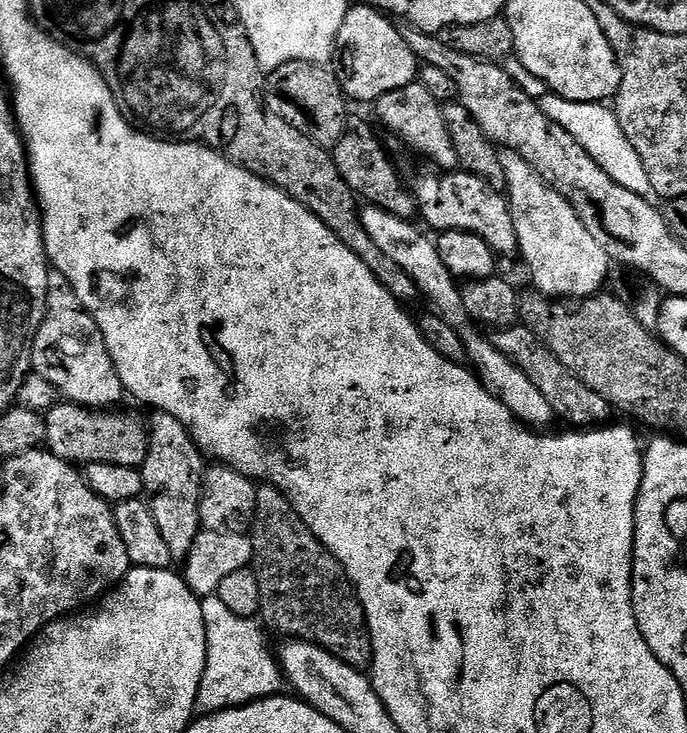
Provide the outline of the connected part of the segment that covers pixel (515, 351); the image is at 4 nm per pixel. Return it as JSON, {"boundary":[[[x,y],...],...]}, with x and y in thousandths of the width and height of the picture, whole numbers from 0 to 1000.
{"boundary":[[[761,445],[729,446],[715,454],[713,462],[729,483],[742,488],[742,494],[748,494],[748,499],[754,499],[754,505],[760,505],[760,510],[766,510],[766,516],[771,516],[783,532],[789,532],[795,548],[801,548],[805,569],[815,572],[817,568],[827,577],[822,580],[838,587],[854,587],[886,577],[885,566],[894,562],[891,553],[882,548],[882,543],[876,543],[876,538],[859,532],[853,521],[824,505],[824,499],[818,499],[818,494],[812,494],[806,482],[787,467],[783,456]]]}

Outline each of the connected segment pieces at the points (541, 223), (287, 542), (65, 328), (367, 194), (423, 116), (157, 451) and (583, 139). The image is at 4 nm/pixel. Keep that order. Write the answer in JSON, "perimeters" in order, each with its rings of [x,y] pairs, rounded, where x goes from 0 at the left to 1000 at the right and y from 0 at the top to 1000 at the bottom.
{"perimeters":[[[[728,202],[726,210],[739,250],[737,269],[747,295],[748,314],[753,317],[754,344],[757,349],[763,348],[760,360],[771,372],[771,382],[774,377],[776,385],[780,386],[776,387],[779,397],[805,407],[825,407],[833,412],[854,409],[857,404],[869,402],[878,394],[873,392],[878,390],[879,381],[885,377],[885,364],[888,364],[882,341],[876,341],[876,336],[870,336],[865,319],[859,319],[859,314],[853,314],[853,308],[847,308],[847,297],[841,297],[836,281],[830,281],[830,276],[824,276],[824,270],[818,270],[818,265],[805,259],[782,237],[777,226],[771,226],[771,221],[766,221],[766,216],[760,216],[741,202]]],[[[386,659],[371,670],[364,774],[376,789],[376,805],[381,805],[383,850],[409,862],[409,869],[463,879],[498,903],[523,914],[534,913],[541,903],[541,872],[524,819],[501,775],[473,750],[469,739],[463,739],[445,712],[434,707],[413,673],[397,660]]],[[[80,368],[70,374],[70,422],[64,430],[61,445],[54,450],[47,473],[47,508],[67,516],[80,527],[89,542],[108,551],[119,551],[125,557],[163,559],[170,555],[183,536],[172,516],[172,505],[160,488],[160,477],[154,477],[154,467],[148,461],[148,450],[143,450],[137,434],[119,417],[108,390],[102,390],[102,379]]],[[[508,160],[505,177],[483,203],[492,235],[520,269],[533,270],[540,280],[565,291],[601,302],[608,292],[607,274],[594,256],[585,255],[578,232],[547,186],[543,175],[527,161]]],[[[610,112],[592,115],[585,123],[574,123],[546,138],[547,158],[578,186],[590,191],[606,207],[613,207],[623,218],[630,218],[633,228],[640,232],[658,232],[667,225],[659,190],[645,164],[643,142],[636,138],[620,117]]],[[[223,561],[215,570],[217,602],[213,630],[205,633],[205,649],[211,673],[217,679],[217,693],[246,746],[252,765],[272,763],[282,734],[294,723],[291,711],[291,675],[300,628],[274,584],[265,581],[252,566]]],[[[799,126],[793,127],[792,132],[785,132],[783,141],[795,158],[802,165],[812,166],[827,183],[833,183],[837,192],[865,216],[870,226],[882,233],[882,237],[888,239],[888,243],[892,243],[894,248],[900,248],[902,254],[910,255],[911,259],[921,261],[923,265],[929,265],[930,267],[948,269],[951,266],[951,259],[946,254],[946,240],[940,235],[934,216],[930,214],[927,205],[918,198],[911,180],[905,177],[905,172],[898,164],[895,151],[889,146],[878,141],[836,141],[833,136],[821,136],[809,127]]]]}

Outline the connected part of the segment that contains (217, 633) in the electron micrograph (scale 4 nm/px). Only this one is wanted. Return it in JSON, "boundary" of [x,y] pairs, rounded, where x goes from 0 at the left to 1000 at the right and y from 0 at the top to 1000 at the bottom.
{"boundary":[[[314,812],[295,814],[291,825],[294,849],[300,854],[303,891],[294,930],[288,936],[285,971],[322,971],[330,966],[351,966],[354,960],[368,960],[371,955],[384,955],[390,950],[409,948],[416,939],[416,926],[403,891],[396,884],[390,885],[386,858],[371,844],[346,843],[346,838],[338,836]]]}

